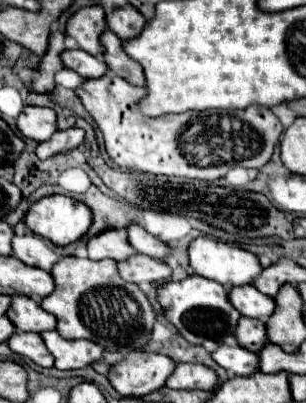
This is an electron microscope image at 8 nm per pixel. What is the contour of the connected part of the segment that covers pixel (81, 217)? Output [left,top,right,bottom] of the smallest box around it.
[25,195,93,247]

